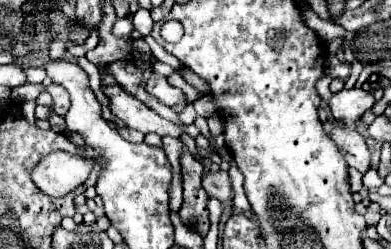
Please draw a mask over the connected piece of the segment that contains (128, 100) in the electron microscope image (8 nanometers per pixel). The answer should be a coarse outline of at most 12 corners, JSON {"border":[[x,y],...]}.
{"border":[[119,84],[101,88],[111,112],[143,134],[199,136],[197,126],[161,118]]}

